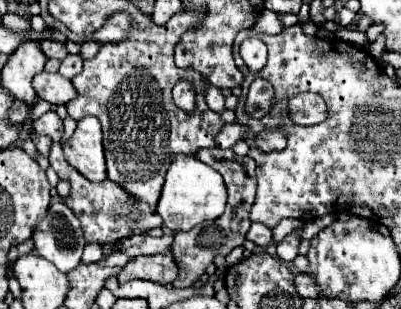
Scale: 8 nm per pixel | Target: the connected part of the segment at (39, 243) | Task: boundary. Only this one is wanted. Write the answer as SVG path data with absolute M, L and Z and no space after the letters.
M62 201L50 203L46 217L32 233L32 241L36 251L64 273L78 267L86 245L78 215Z

